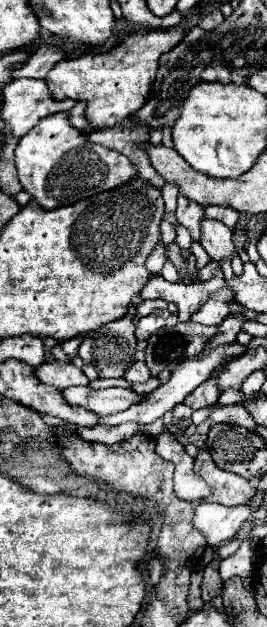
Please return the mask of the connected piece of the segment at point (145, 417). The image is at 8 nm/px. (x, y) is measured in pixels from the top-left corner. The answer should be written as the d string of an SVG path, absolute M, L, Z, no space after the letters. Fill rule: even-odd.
M238 342L228 344L228 346L220 346L220 348L212 350L212 352L206 354L206 356L200 356L200 354L198 354L196 358L186 360L182 366L178 366L178 368L172 372L170 380L168 380L166 384L162 384L158 390L154 390L152 394L148 394L142 404L136 404L136 406L124 410L124 412L120 412L120 414L114 414L114 416L98 416L98 420L100 420L100 424L104 424L104 426L118 426L118 424L122 424L122 422L152 424L156 418L160 418L160 416L164 416L166 412L170 412L176 404L184 402L184 398L186 398L196 386L200 386L204 380L208 380L210 374L212 374L212 370L214 370L214 366L222 364L228 356L240 356L240 354L244 354L244 348L242 348Z

